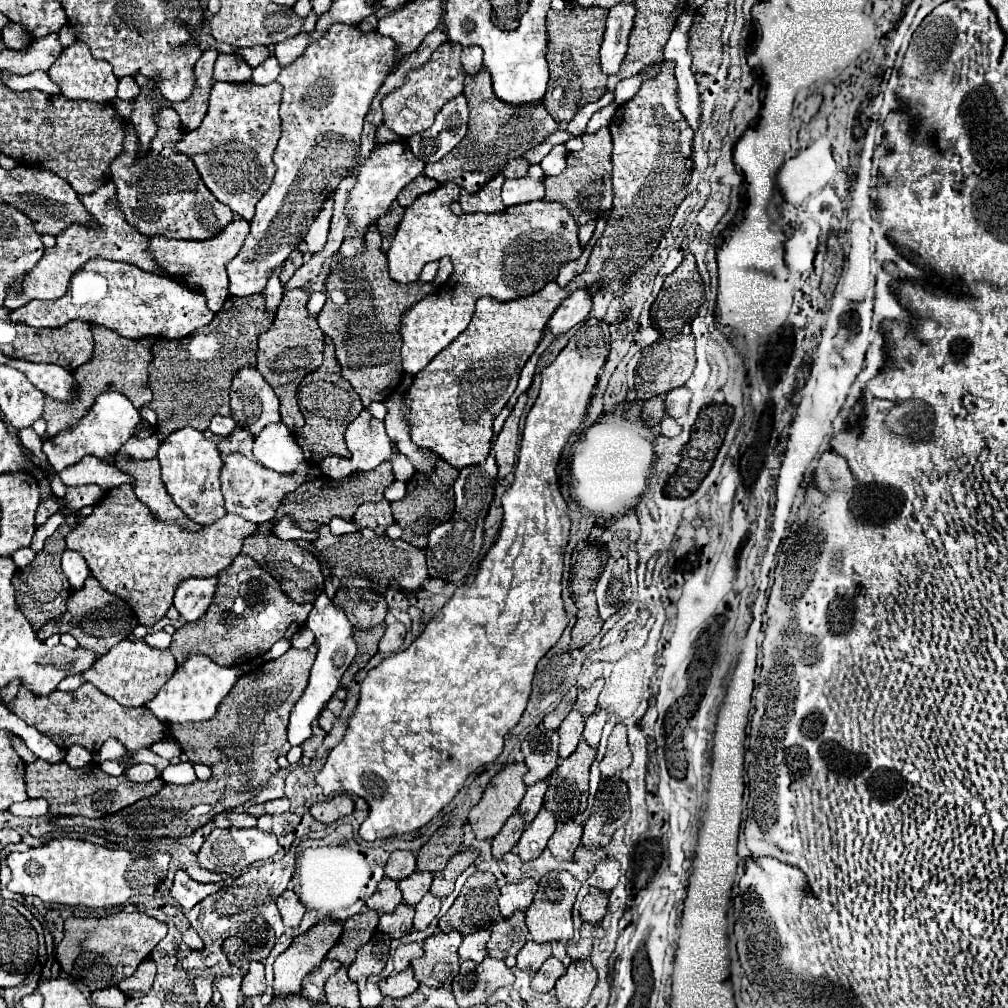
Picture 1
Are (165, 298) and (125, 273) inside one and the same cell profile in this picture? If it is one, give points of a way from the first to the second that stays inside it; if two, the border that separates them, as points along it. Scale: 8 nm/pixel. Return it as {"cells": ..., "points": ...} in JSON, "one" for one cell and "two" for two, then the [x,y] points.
{"cells":"one","points":[[158,302],[138,279]]}

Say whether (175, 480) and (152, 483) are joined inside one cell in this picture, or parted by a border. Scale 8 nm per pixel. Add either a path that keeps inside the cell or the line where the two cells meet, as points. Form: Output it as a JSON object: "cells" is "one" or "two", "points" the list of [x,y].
{"cells":"two","points":[[157,457],[161,466],[163,483],[166,485],[166,490],[174,504],[190,520],[193,520],[201,527]]}

